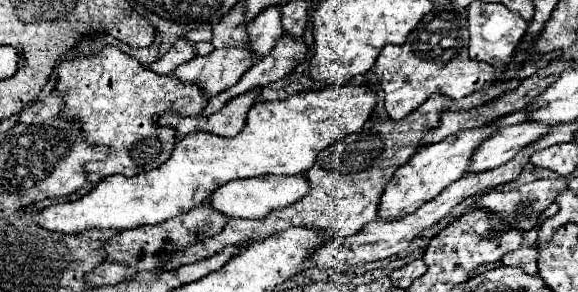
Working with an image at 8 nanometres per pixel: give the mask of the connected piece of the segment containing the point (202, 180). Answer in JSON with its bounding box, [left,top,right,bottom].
[31,85,375,235]

